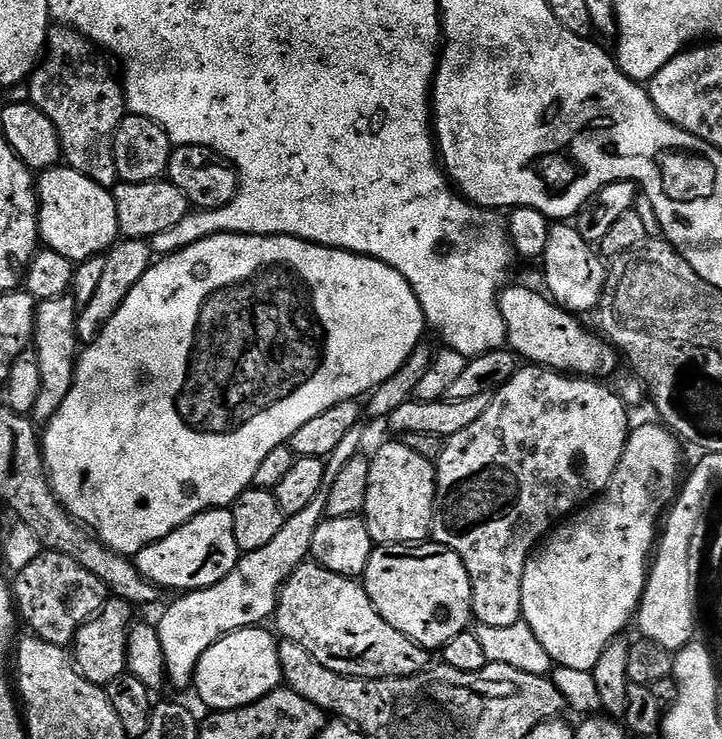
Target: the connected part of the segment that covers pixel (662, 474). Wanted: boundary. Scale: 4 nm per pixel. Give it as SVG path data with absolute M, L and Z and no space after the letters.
M640 424L637 428L635 425L629 431L624 453L608 487L587 506L557 524L528 557L522 574L522 618L538 634L538 642L546 646L553 665L591 672L598 658L602 658L602 650L637 615L644 585L648 583L650 557L658 540L658 521L671 505L681 479L681 441L667 427L656 424Z

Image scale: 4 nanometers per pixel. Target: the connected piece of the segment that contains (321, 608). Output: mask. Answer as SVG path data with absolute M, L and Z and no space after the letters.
M305 562L290 574L290 578L280 588L280 596L276 600L274 621L275 631L290 642L298 642L310 650L326 670L334 670L340 676L357 676L363 680L385 680L395 676L416 676L429 667L429 649L415 644L406 634L394 630L382 614L370 602L368 591L359 579L351 576L339 576L326 570L315 562Z

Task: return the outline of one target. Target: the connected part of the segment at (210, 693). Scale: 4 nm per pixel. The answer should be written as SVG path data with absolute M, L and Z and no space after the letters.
M257 626L231 632L223 636L218 642L214 642L214 646L210 646L206 650L206 654L202 654L196 667L194 692L200 695L201 702L208 707L208 710L229 712L235 708L245 708L248 704L258 702L266 694L281 687L284 675L282 674L282 666L278 662L278 640L271 631L268 633L266 629L267 627Z

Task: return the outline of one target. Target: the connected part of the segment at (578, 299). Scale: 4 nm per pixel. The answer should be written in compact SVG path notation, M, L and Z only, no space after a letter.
M553 223L542 257L545 284L543 287L547 295L568 312L573 314L595 313L600 307L600 299L604 293L606 264L604 268L603 262L605 263L601 253L593 245L588 244L586 238L582 238L582 234L578 234L575 223Z

